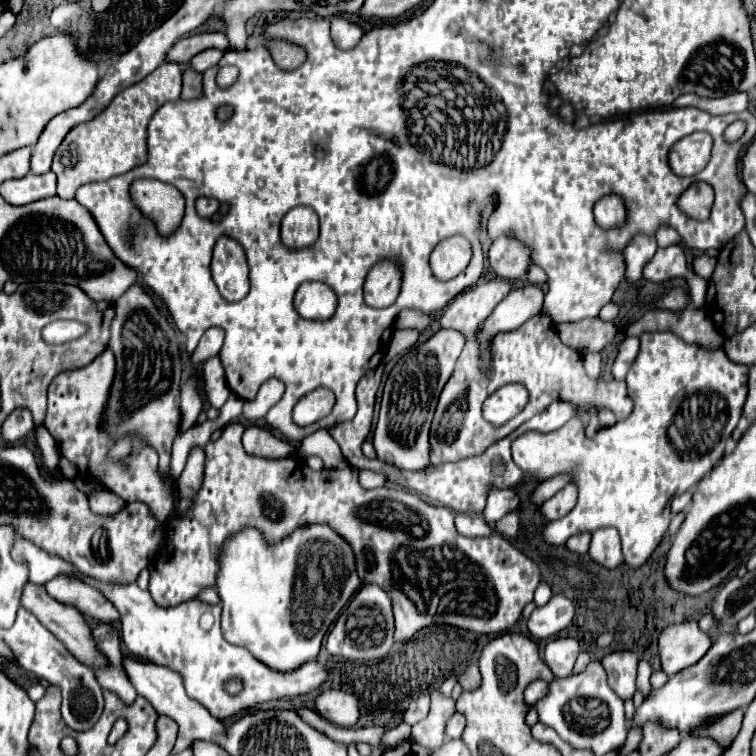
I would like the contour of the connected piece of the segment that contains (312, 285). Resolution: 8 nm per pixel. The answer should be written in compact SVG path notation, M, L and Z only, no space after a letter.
M307 282L298 288L294 307L305 319L327 320L335 312L335 296L322 282Z

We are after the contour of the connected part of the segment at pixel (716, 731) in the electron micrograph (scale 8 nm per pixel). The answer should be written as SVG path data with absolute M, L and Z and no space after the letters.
M735 710L735 712L717 716L705 724L693 728L691 736L707 736L707 738L713 738L721 748L725 748L725 746L729 748L729 742L737 736L741 722L743 722L743 712Z

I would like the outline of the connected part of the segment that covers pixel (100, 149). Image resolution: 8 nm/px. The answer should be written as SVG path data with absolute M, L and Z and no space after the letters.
M163 62L147 78L135 86L119 92L113 102L91 122L79 124L69 132L55 152L51 170L57 174L57 196L75 198L79 186L89 182L101 182L121 176L147 160L147 124L151 116L165 104L175 102L181 96L181 66Z

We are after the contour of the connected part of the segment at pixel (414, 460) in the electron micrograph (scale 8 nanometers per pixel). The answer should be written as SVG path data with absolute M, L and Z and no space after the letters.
M439 330L427 342L411 348L399 358L385 382L379 420L373 432L373 446L379 460L411 472L419 472L429 466L429 428L433 412L463 346L465 336L461 332Z

